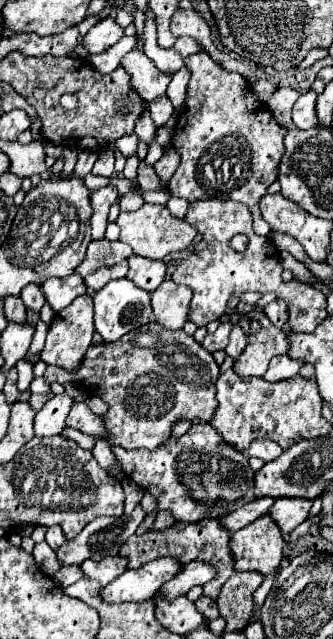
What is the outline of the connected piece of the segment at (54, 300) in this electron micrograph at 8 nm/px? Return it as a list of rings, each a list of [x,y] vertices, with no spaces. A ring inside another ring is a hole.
[[[70,274],[66,278],[48,278],[42,284],[42,292],[44,292],[50,308],[58,314],[74,298],[86,294],[86,284],[84,284],[82,276],[78,276],[78,274]]]

